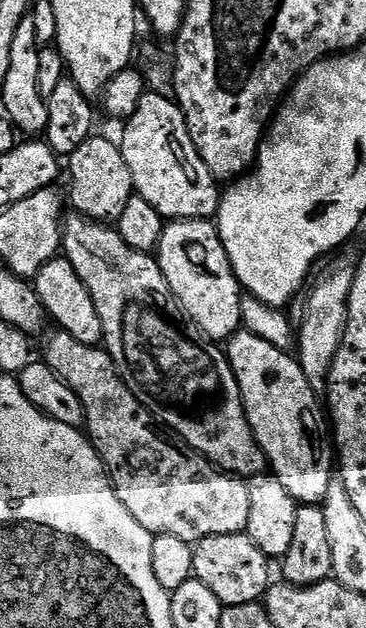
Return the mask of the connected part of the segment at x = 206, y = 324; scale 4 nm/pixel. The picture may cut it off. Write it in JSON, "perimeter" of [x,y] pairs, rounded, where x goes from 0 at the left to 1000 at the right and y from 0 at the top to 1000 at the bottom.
{"perimeter":[[[478,350],[443,365],[426,396],[443,439],[495,495],[546,527],[587,545],[626,543],[664,521],[656,481],[667,460],[628,422],[623,404],[574,350]]]}

